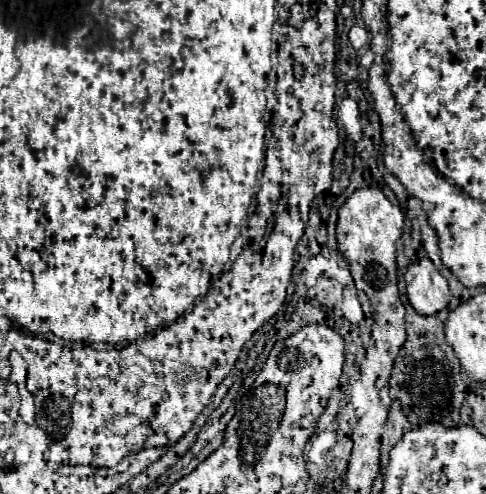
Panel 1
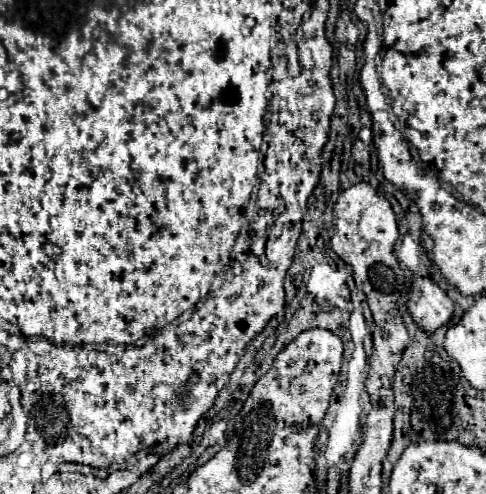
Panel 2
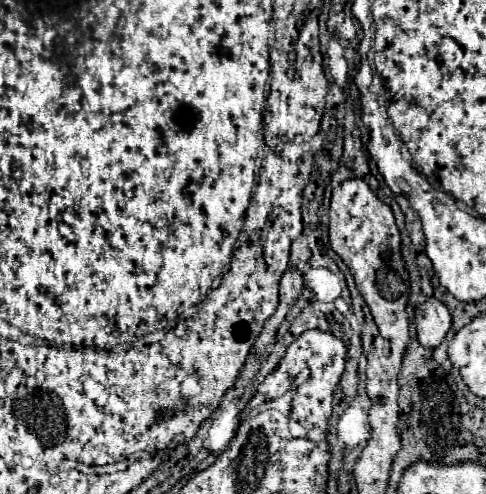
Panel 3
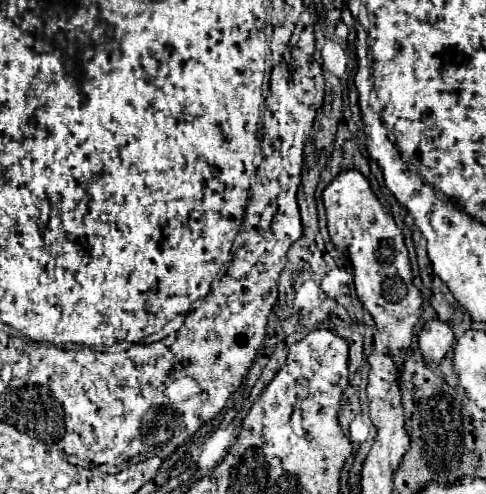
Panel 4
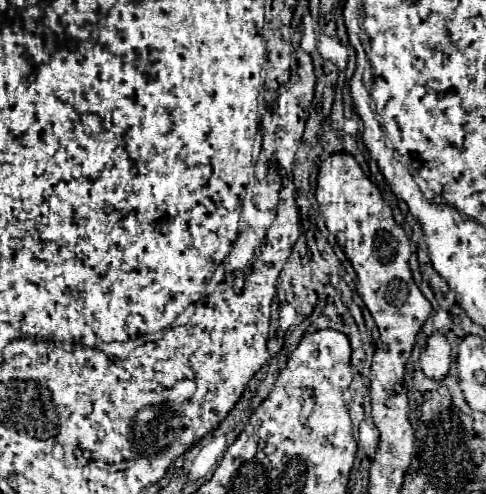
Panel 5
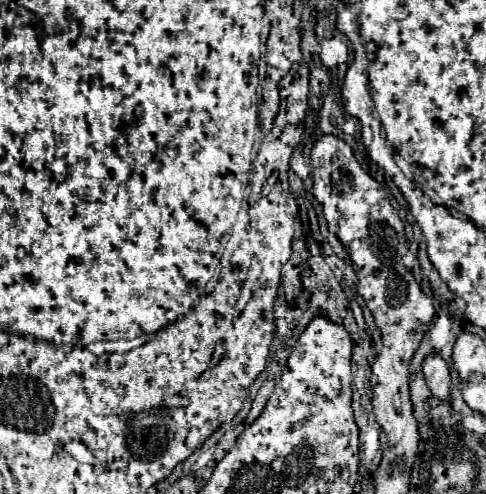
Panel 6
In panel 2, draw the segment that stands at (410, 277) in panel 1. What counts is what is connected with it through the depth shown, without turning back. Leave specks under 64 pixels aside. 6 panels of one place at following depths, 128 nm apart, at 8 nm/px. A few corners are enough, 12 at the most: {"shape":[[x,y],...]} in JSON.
{"shape":[[430,276],[414,280],[406,306],[426,332],[448,324],[454,300]]}

